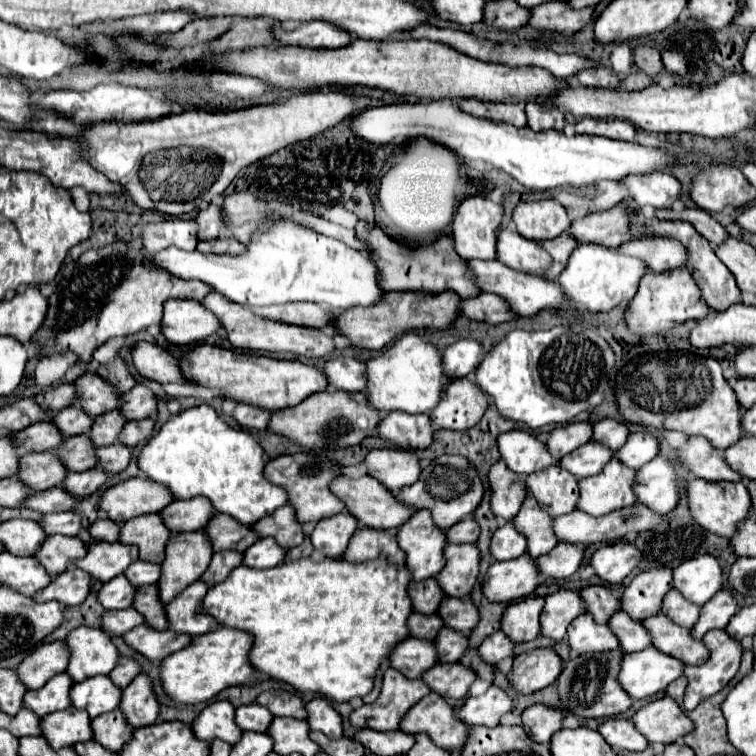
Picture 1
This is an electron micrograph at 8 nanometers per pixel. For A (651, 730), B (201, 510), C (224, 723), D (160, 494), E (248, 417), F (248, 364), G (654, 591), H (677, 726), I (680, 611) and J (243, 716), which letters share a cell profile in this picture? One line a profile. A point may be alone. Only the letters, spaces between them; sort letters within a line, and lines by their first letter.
A H
B
C
D
E
F
G
I
J

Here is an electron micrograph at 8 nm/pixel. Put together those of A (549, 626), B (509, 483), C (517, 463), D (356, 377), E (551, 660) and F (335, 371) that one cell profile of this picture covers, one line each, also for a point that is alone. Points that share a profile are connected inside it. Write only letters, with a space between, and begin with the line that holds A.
A
B
C
D F
E

